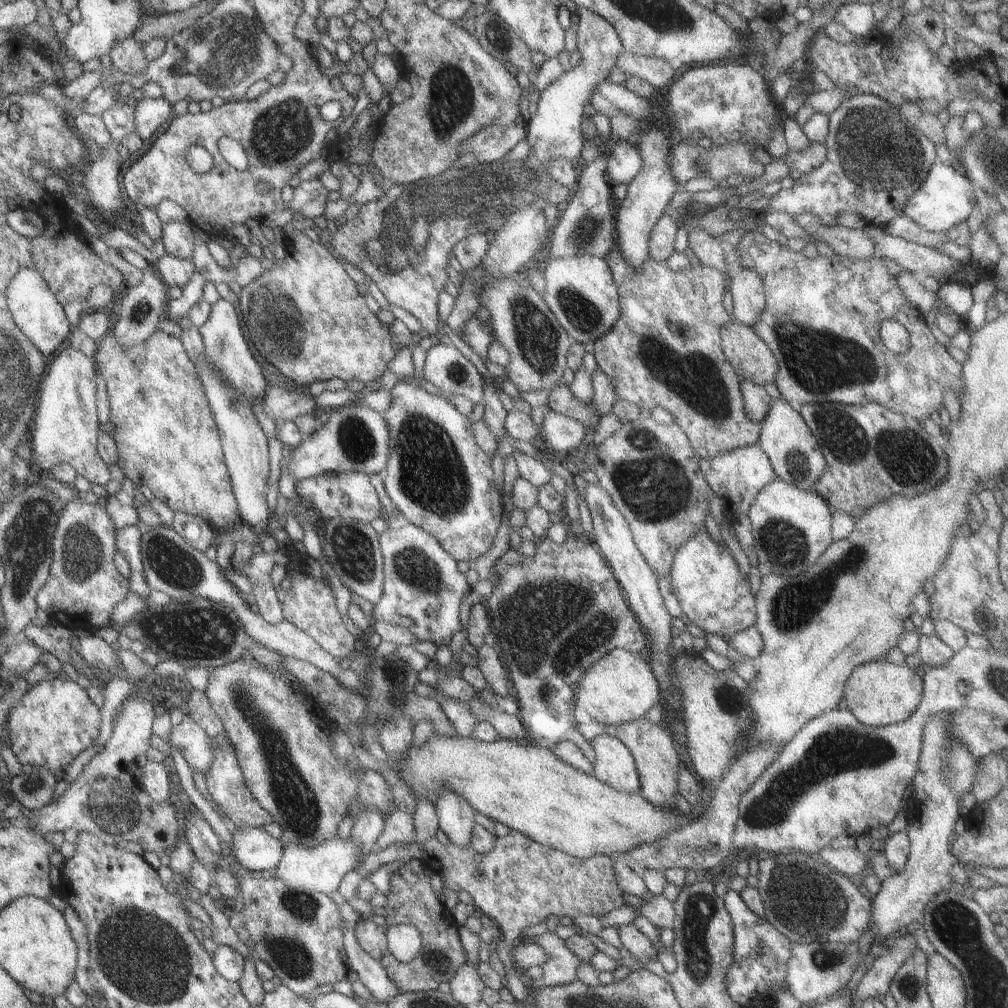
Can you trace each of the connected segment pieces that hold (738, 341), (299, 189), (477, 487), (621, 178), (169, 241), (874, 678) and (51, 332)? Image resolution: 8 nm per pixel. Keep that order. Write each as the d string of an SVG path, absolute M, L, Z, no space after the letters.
M735 320L725 323L720 329L720 347L740 379L761 386L774 382L776 360L750 326Z
M319 179L300 181L293 188L293 196L286 204L287 210L301 221L305 218L317 218L323 214L327 204L328 190L319 182Z
M397 382L389 390L391 404L381 412L388 428L389 449L383 490L406 522L431 535L453 560L476 561L491 546L505 508L495 489L490 456L477 446L466 416L443 397L428 394L417 385Z
M610 136L600 147L599 156L609 154L605 158L605 168L609 174L610 184L627 184L641 168L640 154L627 141L613 141Z
M171 221L161 225L160 242L168 255L189 259L193 250L193 235L190 224Z
M884 658L856 666L844 680L842 706L861 724L882 727L909 718L922 695L922 677L919 670L908 665L894 664Z
M25 267L20 268L9 280L4 296L7 310L15 326L44 358L48 359L48 356L51 356L59 348L59 344L68 337L72 327L67 323L62 306L51 294L41 275Z

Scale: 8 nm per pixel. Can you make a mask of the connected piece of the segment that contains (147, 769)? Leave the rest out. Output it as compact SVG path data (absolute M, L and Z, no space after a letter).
M146 761L142 766L140 787L153 802L163 803L170 800L169 773L167 763Z

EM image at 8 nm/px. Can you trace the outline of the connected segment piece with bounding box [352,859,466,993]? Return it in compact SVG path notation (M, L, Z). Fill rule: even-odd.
M409 859L389 876L388 892L384 904L384 925L373 926L360 923L353 926L359 946L374 958L385 971L398 993L430 991L437 989L439 982L449 982L455 971L465 963L464 948L458 937L458 928L451 913L439 902L438 896L429 887L430 868L421 859ZM398 925L414 926L420 932L419 952L406 963L391 956L386 947L387 927Z

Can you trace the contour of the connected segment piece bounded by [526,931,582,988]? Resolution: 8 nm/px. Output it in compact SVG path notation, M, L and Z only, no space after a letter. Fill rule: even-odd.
M545 932L538 936L527 937L530 942L540 946L546 954L545 962L540 966L542 977L529 981L529 986L552 987L567 984L575 979L574 970L581 963L575 955L563 944L556 934Z

